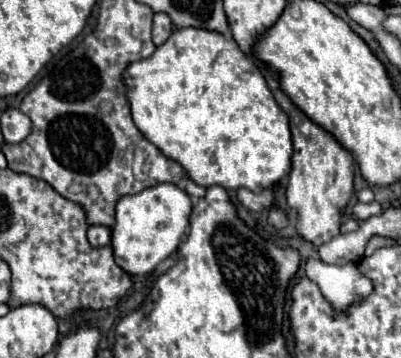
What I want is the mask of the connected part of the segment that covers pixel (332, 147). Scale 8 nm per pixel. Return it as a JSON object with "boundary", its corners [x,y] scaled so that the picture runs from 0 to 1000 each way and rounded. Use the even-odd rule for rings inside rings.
{"boundary":[[[658,187],[653,198],[663,209],[673,249],[683,254],[693,293],[723,327],[733,433],[728,433],[728,478],[713,522],[713,561],[728,584],[743,589],[738,645],[748,651],[748,662],[778,679],[783,690],[798,690],[803,679],[818,679],[823,668],[848,656],[853,589],[883,539],[883,439],[813,360],[783,344],[718,277],[718,265],[698,249],[688,209],[668,204]]]}

